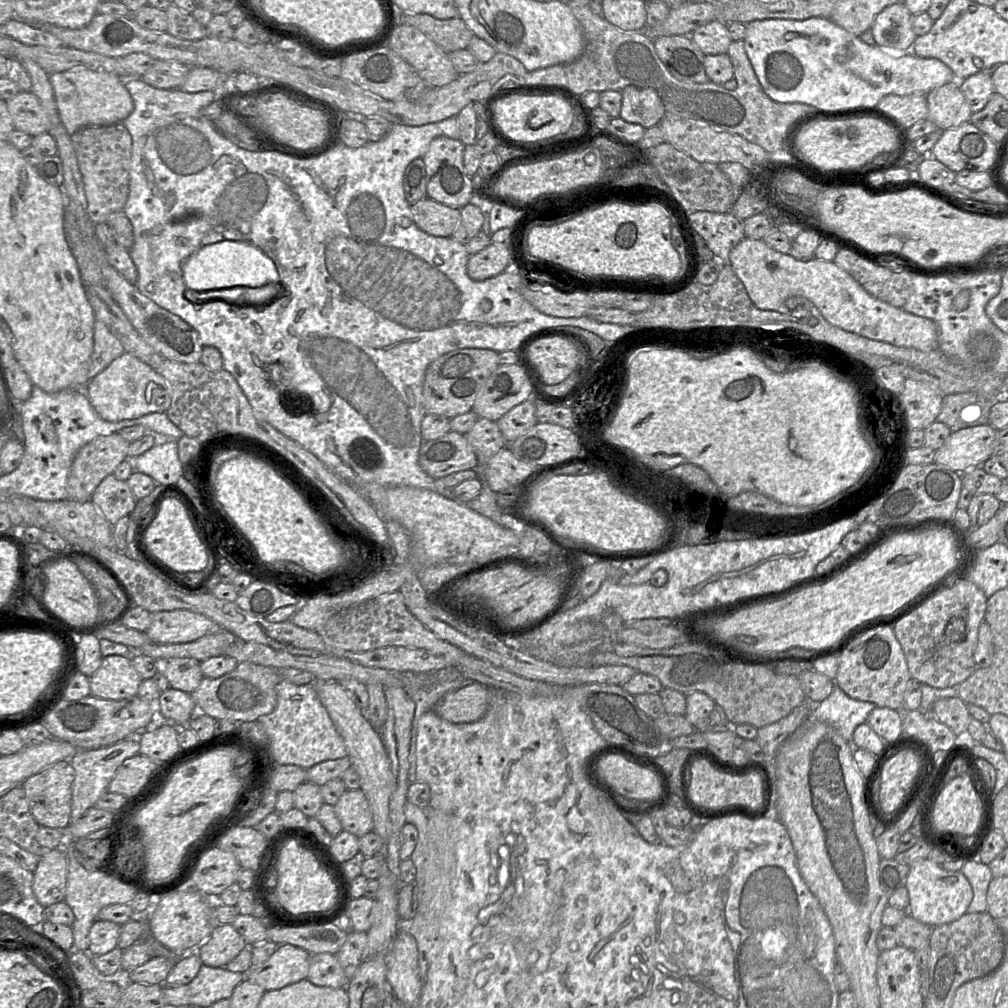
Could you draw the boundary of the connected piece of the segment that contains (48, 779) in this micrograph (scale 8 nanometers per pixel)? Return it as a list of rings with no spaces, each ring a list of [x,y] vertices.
[[[70,760],[56,762],[23,781],[21,786],[39,825],[67,829],[73,781],[74,769]]]

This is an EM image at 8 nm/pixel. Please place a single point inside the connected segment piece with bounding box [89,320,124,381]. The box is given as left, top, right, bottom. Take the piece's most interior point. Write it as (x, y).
(106, 347)

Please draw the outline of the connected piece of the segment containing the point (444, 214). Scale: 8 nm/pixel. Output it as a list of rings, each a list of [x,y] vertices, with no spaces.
[[[427,197],[412,204],[411,212],[417,227],[433,236],[450,237],[460,222],[460,209]]]

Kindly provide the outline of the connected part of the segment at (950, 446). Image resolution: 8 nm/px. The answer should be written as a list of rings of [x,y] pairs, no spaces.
[[[989,424],[963,428],[951,433],[936,450],[934,463],[958,473],[968,473],[992,456],[997,430]]]

